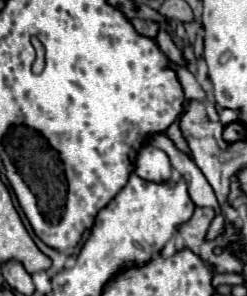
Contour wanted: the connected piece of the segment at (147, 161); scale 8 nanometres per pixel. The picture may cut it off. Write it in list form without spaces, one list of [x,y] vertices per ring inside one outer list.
[[[145,144],[139,150],[137,162],[135,162],[135,174],[141,176],[143,180],[171,180],[173,178],[173,168],[169,162],[169,156],[159,150],[153,148],[151,144]]]

